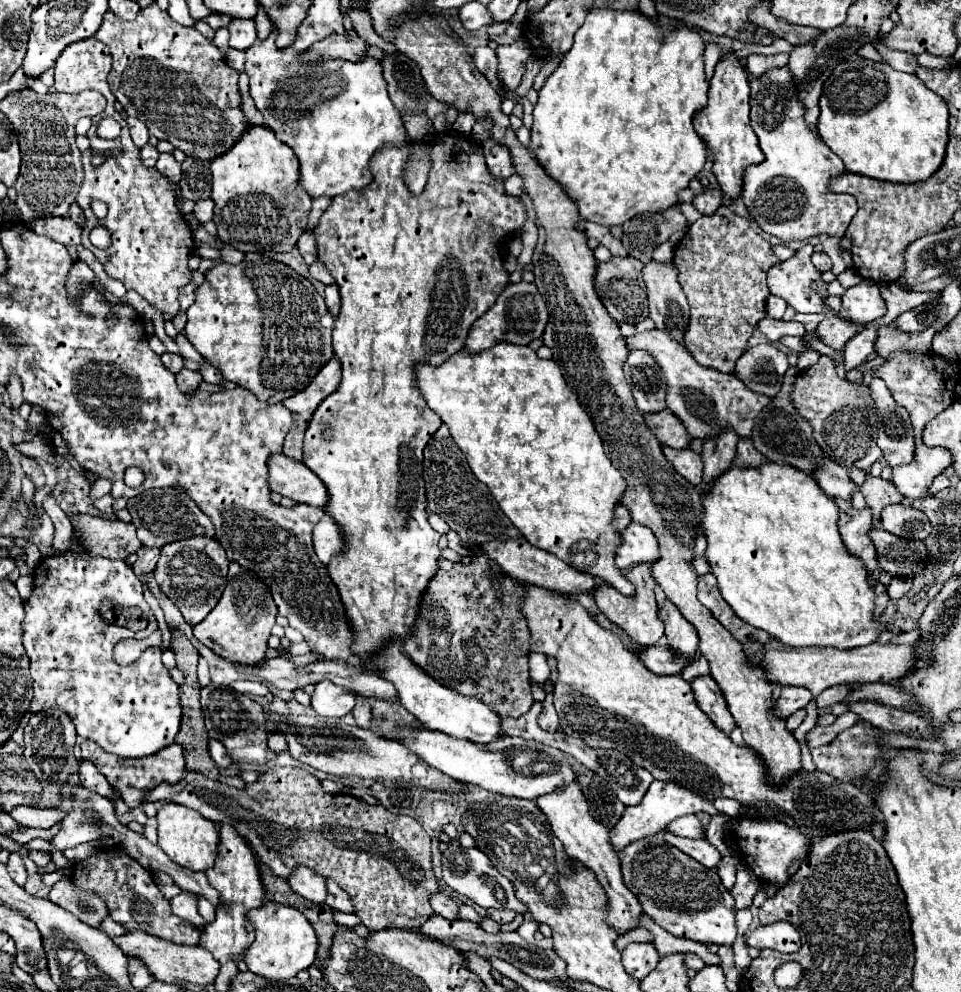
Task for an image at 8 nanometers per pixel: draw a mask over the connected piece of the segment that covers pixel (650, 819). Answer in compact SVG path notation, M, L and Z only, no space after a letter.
M654 781L648 787L644 799L638 805L626 807L622 817L616 821L616 825L610 827L610 845L614 847L616 853L620 853L626 845L664 831L670 821L684 817L684 815L700 812L706 812L711 816L722 815L713 806L713 801L706 801L704 797L698 797L698 793L690 793L690 789L678 789L678 785L666 785L662 781Z

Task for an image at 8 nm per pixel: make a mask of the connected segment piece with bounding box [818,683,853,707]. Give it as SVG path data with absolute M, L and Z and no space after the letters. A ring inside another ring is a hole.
M843 683L824 690L818 697L818 707L827 707L842 701L853 684Z

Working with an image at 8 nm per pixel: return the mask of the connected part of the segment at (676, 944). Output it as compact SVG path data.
M642 913L642 917L638 917L638 925L644 927L644 929L648 929L648 931L652 933L654 945L656 945L656 949L658 949L660 955L666 955L666 953L680 953L680 951L682 951L682 953L694 951L694 953L698 953L708 965L718 965L718 963L720 963L718 955L710 953L710 951L706 949L706 945L696 943L696 941L678 939L678 937L670 935L668 931L664 931L664 929L662 929L652 917L648 917L646 913Z

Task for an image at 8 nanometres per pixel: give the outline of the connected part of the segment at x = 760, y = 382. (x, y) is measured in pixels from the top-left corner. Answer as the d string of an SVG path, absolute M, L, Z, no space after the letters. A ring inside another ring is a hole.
M756 345L744 351L736 363L736 377L740 377L748 389L774 397L780 381L788 369L788 359L774 345Z

